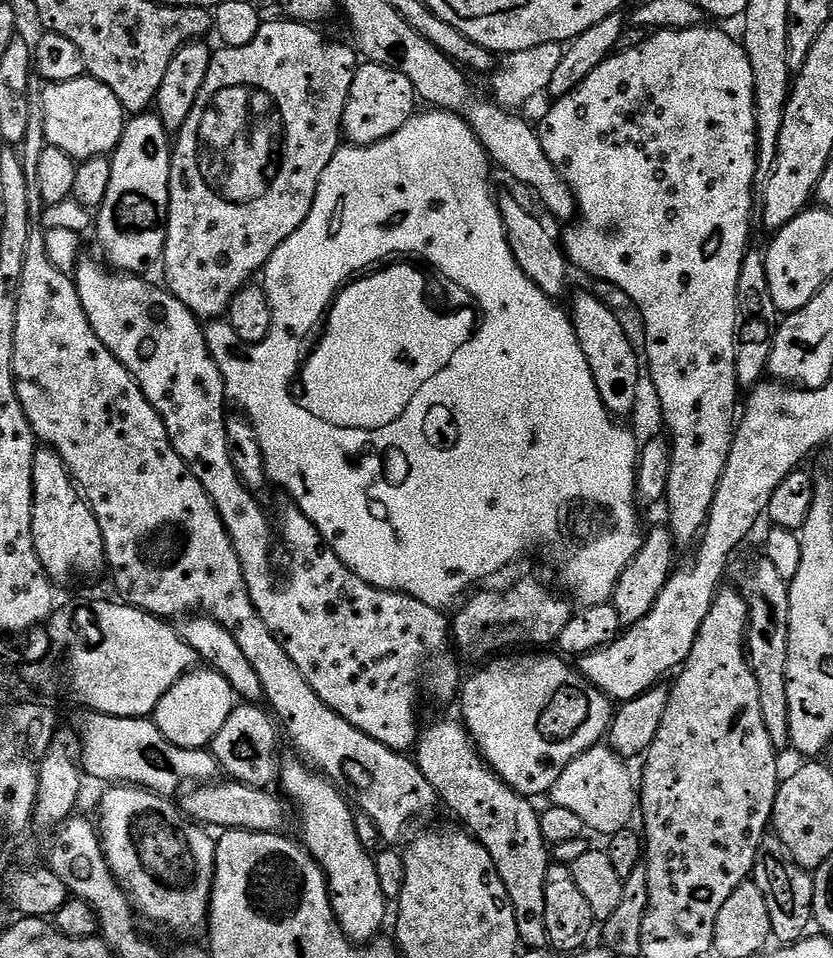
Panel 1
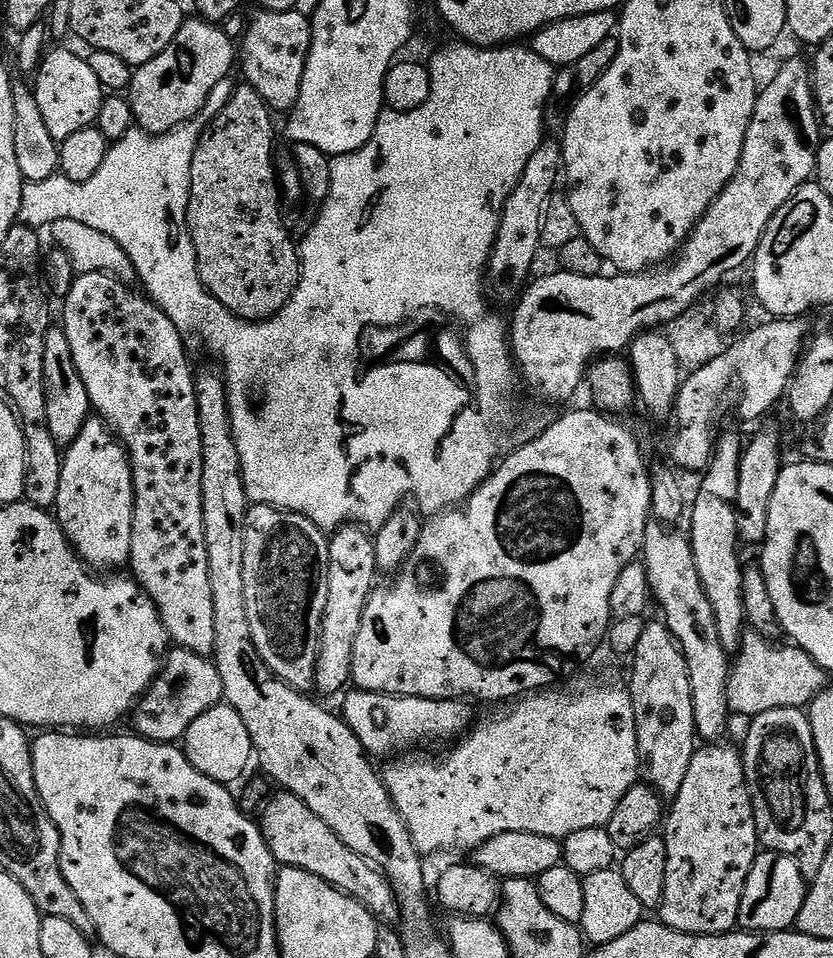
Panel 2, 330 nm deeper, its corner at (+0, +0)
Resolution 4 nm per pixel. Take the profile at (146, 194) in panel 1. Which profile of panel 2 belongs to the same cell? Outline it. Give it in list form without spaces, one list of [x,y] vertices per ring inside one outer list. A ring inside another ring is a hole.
[[[199,18],[185,19],[178,34],[174,34],[174,42],[158,58],[150,58],[150,62],[139,65],[132,73],[130,99],[135,123],[143,132],[161,136],[193,120],[206,106],[210,90],[233,75],[237,60],[237,45],[226,38],[221,25],[208,24]]]

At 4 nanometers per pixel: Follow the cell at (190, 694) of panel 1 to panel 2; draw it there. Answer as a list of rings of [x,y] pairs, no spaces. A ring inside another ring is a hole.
[[[226,702],[215,704],[210,710],[206,710],[206,714],[202,714],[202,718],[194,718],[190,730],[186,730],[184,735],[182,751],[194,770],[225,786],[232,786],[247,770],[248,763],[251,765],[254,760],[246,722],[242,722],[242,718],[238,718],[238,710],[234,710]]]

